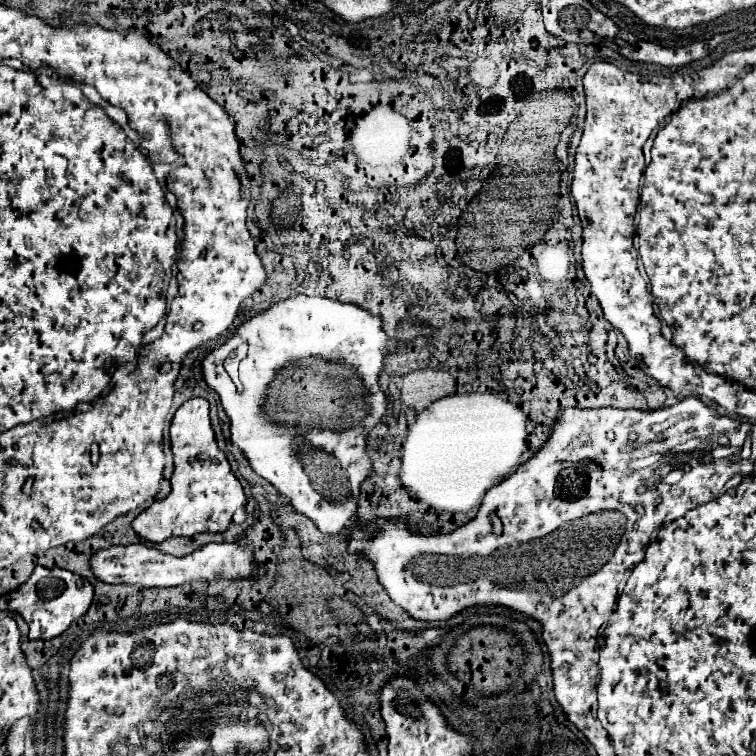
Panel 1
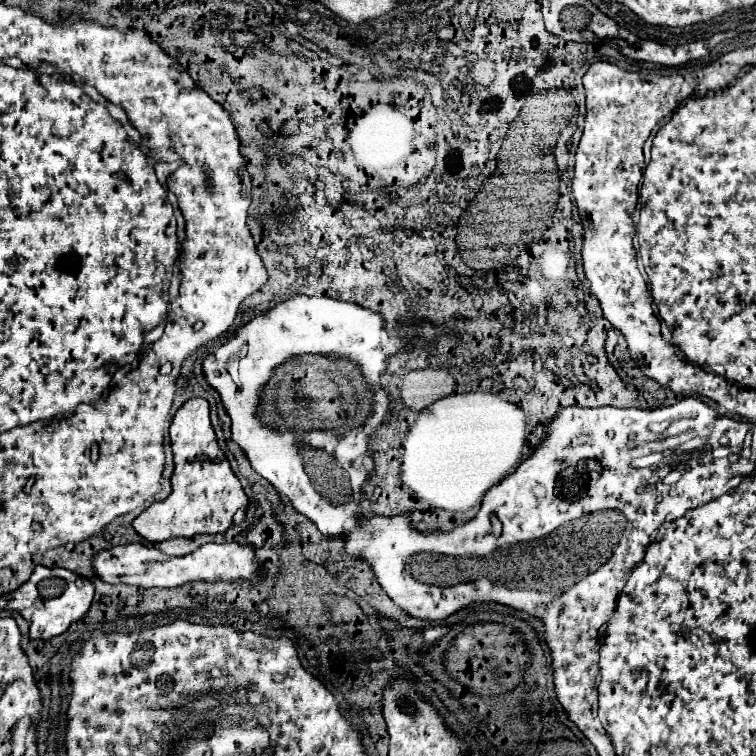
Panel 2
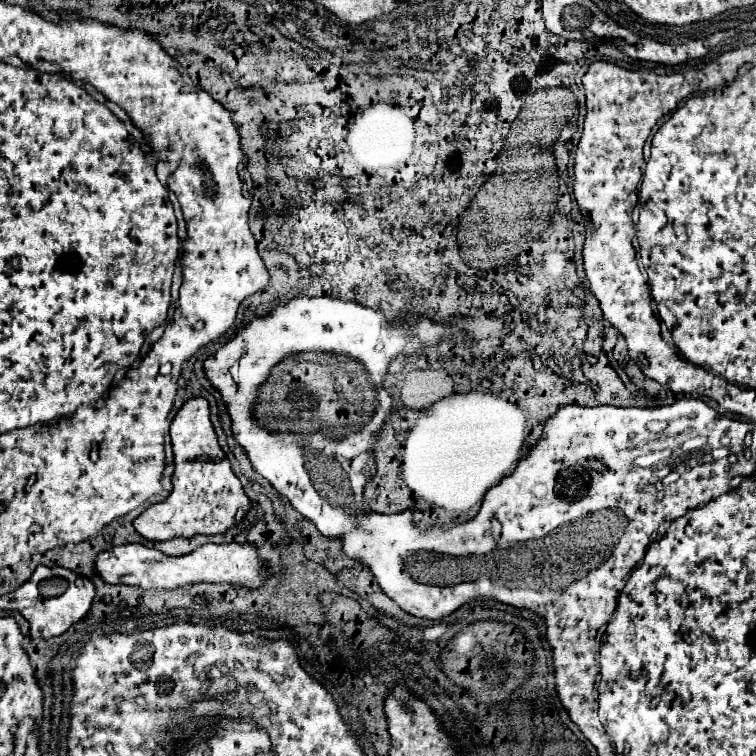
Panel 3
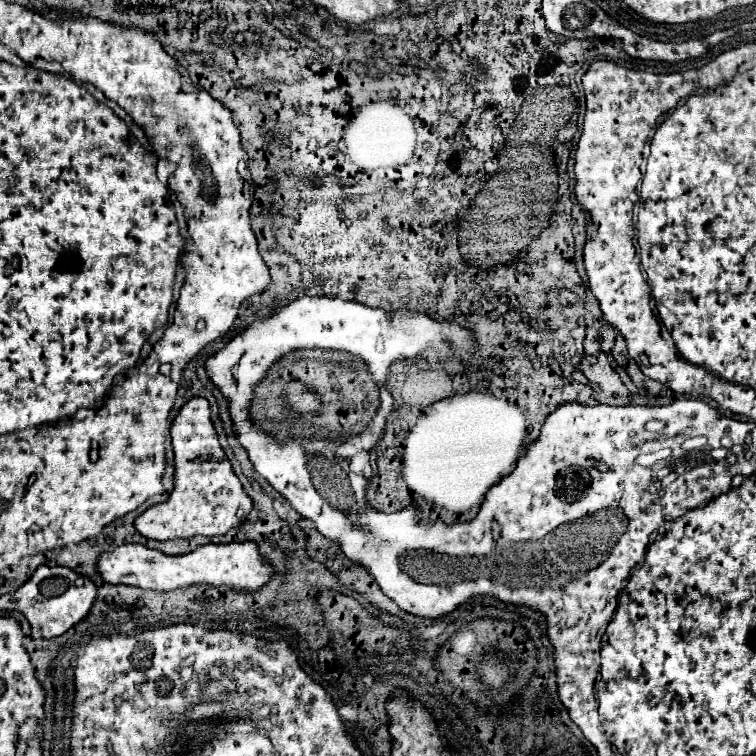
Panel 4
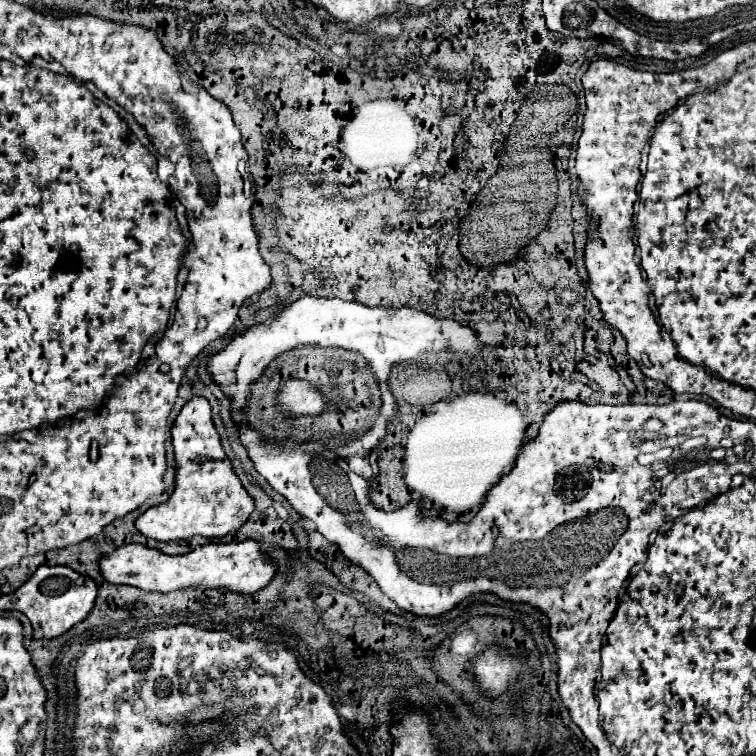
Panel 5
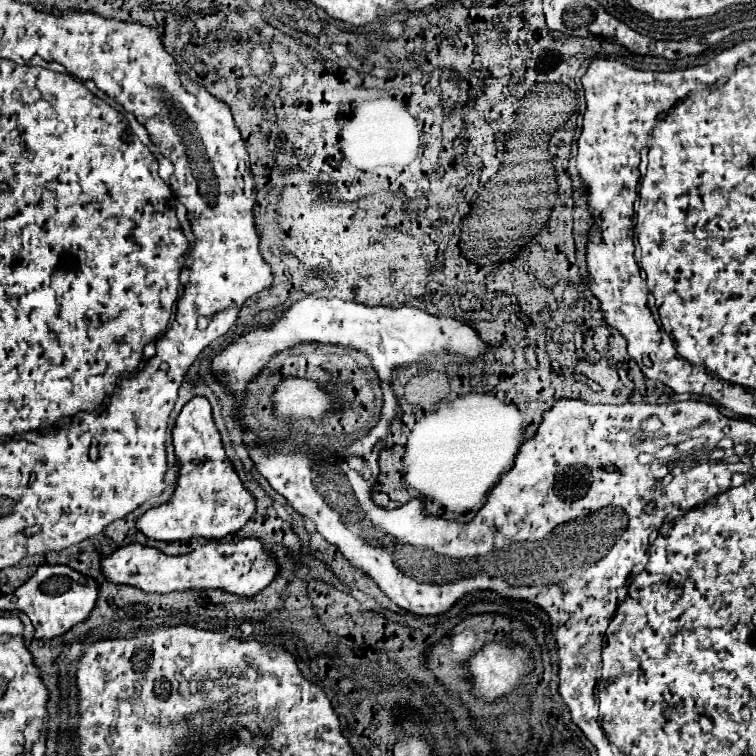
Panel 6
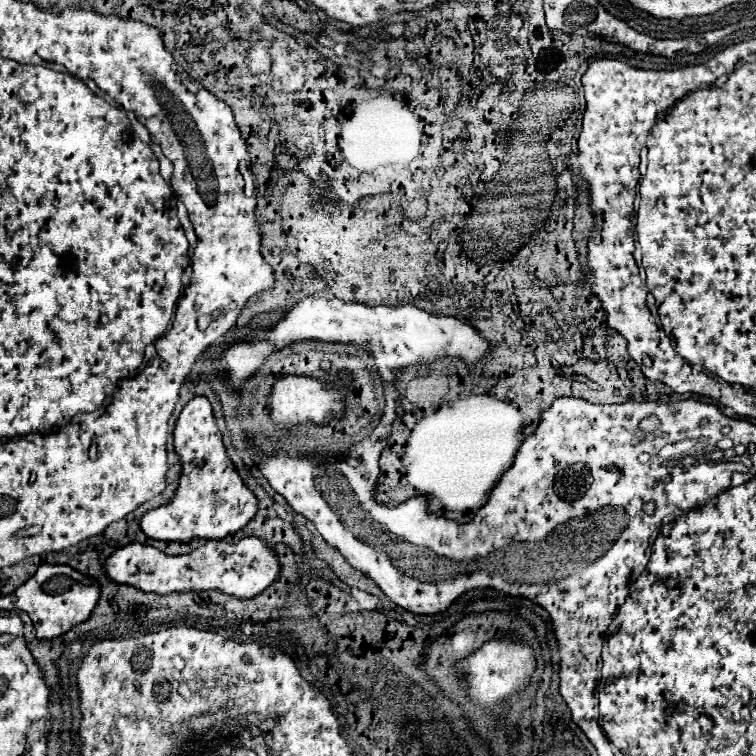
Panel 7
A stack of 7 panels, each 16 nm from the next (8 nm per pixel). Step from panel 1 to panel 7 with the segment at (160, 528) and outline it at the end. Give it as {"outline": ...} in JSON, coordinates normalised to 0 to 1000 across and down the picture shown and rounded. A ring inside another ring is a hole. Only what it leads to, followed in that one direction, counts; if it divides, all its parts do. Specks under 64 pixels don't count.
{"outline":[[[259,524],[241,540],[230,566],[230,593],[241,611],[235,648],[225,667],[196,675],[185,685],[185,701],[204,714],[251,717],[254,712],[294,714],[323,698],[339,680],[341,661],[323,643],[299,601],[275,526]]]}

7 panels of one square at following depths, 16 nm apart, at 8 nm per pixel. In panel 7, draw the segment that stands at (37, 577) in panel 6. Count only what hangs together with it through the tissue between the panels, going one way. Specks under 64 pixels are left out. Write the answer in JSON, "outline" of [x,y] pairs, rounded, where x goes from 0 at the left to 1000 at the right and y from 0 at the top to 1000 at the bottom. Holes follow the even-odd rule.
{"outline":[[[56,746],[50,757],[37,770],[32,770],[19,786],[21,786],[19,802],[40,815],[48,831],[48,844],[74,844],[87,839],[95,828],[116,820],[119,810],[130,796],[132,775],[124,765],[106,759],[93,749]]]}

